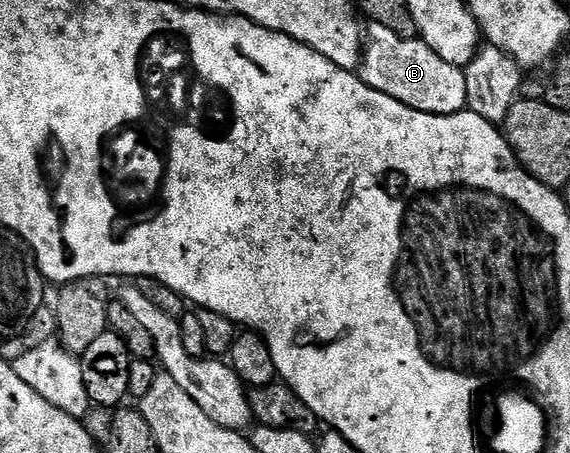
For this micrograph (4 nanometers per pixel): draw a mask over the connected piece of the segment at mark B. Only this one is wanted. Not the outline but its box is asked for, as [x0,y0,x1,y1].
[359,22,467,115]

